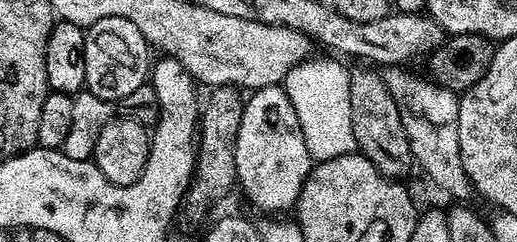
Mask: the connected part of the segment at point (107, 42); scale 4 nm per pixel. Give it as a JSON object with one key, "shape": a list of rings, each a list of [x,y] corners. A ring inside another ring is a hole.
{"shape":[[[106,16],[87,27],[84,36],[84,85],[94,96],[119,103],[134,88],[145,85],[150,74],[148,41],[122,16]]]}

